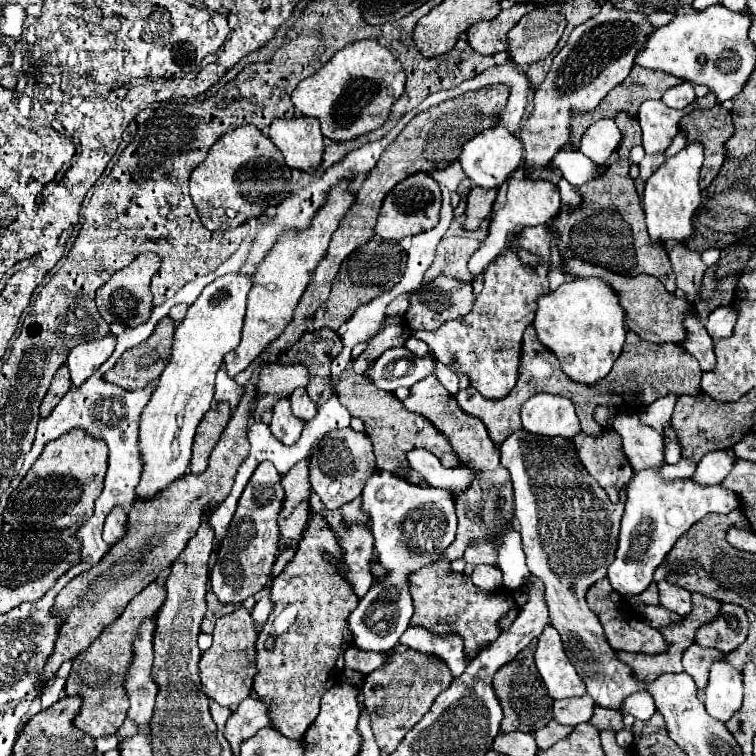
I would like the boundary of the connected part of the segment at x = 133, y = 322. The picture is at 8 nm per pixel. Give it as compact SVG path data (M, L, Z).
M141 253L129 267L115 273L103 287L97 289L97 309L101 317L107 323L121 323L129 327L147 323L147 319L151 317L151 309L153 309L153 295L149 291L149 285L151 285L153 275L159 271L159 267L161 267L159 255Z

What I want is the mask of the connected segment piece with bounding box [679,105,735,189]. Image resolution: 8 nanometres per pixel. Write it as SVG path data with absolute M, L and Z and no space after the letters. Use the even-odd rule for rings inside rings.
M715 105L711 109L697 109L679 121L679 129L687 133L687 143L699 141L705 147L701 189L707 189L727 157L725 143L735 131L731 123L731 113L725 111L721 105Z

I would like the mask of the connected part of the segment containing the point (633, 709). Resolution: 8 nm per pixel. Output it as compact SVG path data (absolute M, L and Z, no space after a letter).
M637 693L627 697L625 705L623 705L625 713L631 713L635 719L639 721L649 721L651 715L655 713L655 705L653 701L647 697L647 693Z

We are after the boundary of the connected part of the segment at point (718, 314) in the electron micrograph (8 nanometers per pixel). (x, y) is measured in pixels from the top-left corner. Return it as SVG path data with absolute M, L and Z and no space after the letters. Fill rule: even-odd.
M731 305L719 307L707 317L705 329L711 335L711 339L727 339L727 337L733 335L735 321L737 321L737 313Z

